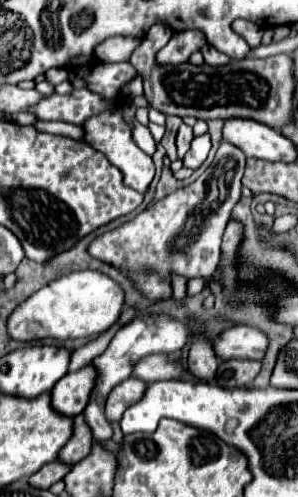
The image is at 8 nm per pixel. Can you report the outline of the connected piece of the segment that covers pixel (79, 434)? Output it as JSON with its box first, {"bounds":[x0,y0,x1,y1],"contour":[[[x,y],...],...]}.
{"bounds":[59,414,93,464],"contour":[[[83,414],[75,416],[75,430],[71,440],[65,444],[65,448],[59,454],[59,460],[65,464],[77,464],[91,452],[91,442],[93,442],[93,432],[89,430],[89,424],[85,422]]]}

